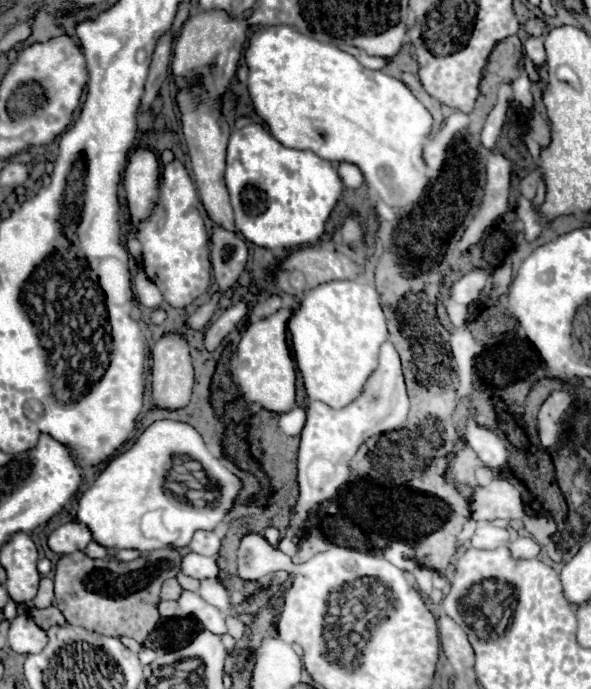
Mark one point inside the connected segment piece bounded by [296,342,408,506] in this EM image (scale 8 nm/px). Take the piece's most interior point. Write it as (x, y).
(330, 438)

